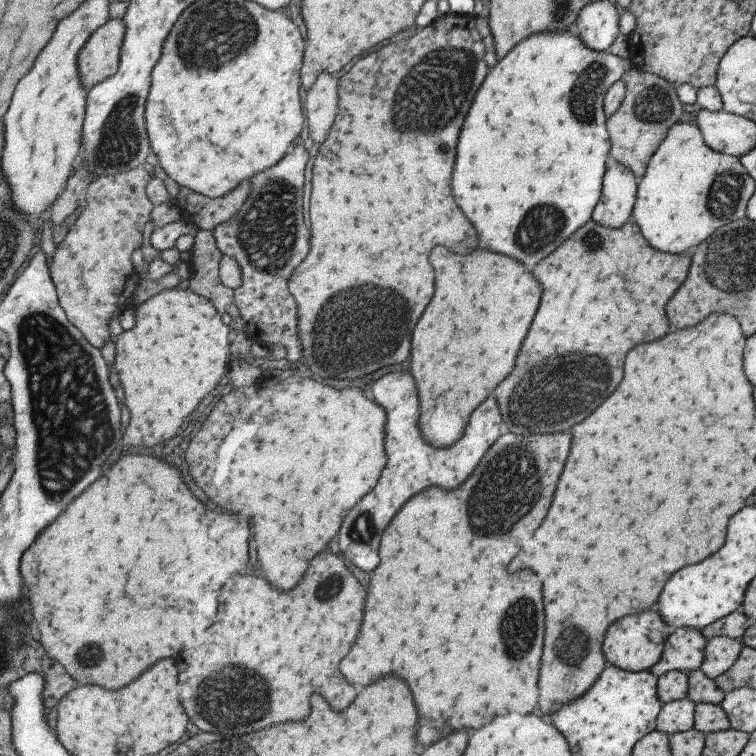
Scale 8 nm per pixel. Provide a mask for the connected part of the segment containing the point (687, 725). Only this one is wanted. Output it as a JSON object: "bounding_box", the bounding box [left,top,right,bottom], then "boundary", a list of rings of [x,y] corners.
{"bounding_box":[656,698,695,735],"boundary":[[[686,698],[663,704],[656,719],[656,731],[671,735],[692,730],[695,704]]]}

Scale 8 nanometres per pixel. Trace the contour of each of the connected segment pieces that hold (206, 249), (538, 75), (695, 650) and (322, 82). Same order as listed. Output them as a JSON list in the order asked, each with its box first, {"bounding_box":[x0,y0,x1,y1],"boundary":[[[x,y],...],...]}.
[{"bounding_box":[183,230,234,314],"boundary":[[[199,230],[191,253],[191,262],[183,268],[184,275],[190,279],[189,290],[211,300],[217,311],[225,314],[234,303],[234,292],[219,280],[219,262],[225,255],[218,248],[216,234]]]},{"bounding_box":[453,30,633,270],"boundary":[[[573,30],[561,33],[541,33],[531,36],[517,50],[513,50],[505,60],[501,60],[493,72],[489,74],[489,80],[485,80],[485,88],[477,94],[477,100],[469,112],[469,120],[465,120],[465,128],[461,132],[461,144],[457,154],[457,172],[453,172],[453,196],[457,196],[457,204],[461,204],[463,212],[477,224],[477,232],[481,232],[481,244],[483,248],[489,248],[491,252],[501,252],[507,256],[513,256],[515,260],[521,260],[529,270],[533,270],[541,260],[545,260],[549,254],[557,251],[559,244],[563,244],[579,226],[588,223],[589,216],[600,198],[601,178],[604,176],[605,162],[609,151],[609,140],[605,129],[605,116],[601,108],[603,94],[612,85],[623,77],[625,72],[633,68],[629,58],[623,60],[607,52],[597,53],[589,49],[583,41],[576,36]]]},{"bounding_box":[649,628,707,678],"boundary":[[[689,628],[674,629],[665,640],[659,661],[649,673],[659,678],[670,671],[691,673],[701,667],[707,640],[699,631]]]},{"bounding_box":[306,72,341,144],"boundary":[[[325,72],[306,92],[307,126],[310,130],[310,137],[313,134],[313,140],[317,144],[323,144],[327,140],[327,134],[329,134],[333,122],[335,122],[335,116],[339,114],[339,106],[341,106],[338,92],[339,82],[340,78]]]}]

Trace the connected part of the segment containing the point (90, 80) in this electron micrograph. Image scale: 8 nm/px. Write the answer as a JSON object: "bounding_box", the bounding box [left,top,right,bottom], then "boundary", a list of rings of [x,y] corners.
{"bounding_box":[78,19,128,90],"boundary":[[[123,19],[110,20],[102,28],[99,28],[80,53],[78,64],[85,89],[91,90],[103,80],[112,78],[120,68],[120,57],[123,52],[124,41],[128,29]]]}

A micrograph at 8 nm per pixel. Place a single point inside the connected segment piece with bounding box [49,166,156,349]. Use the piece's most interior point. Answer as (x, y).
(90, 266)

